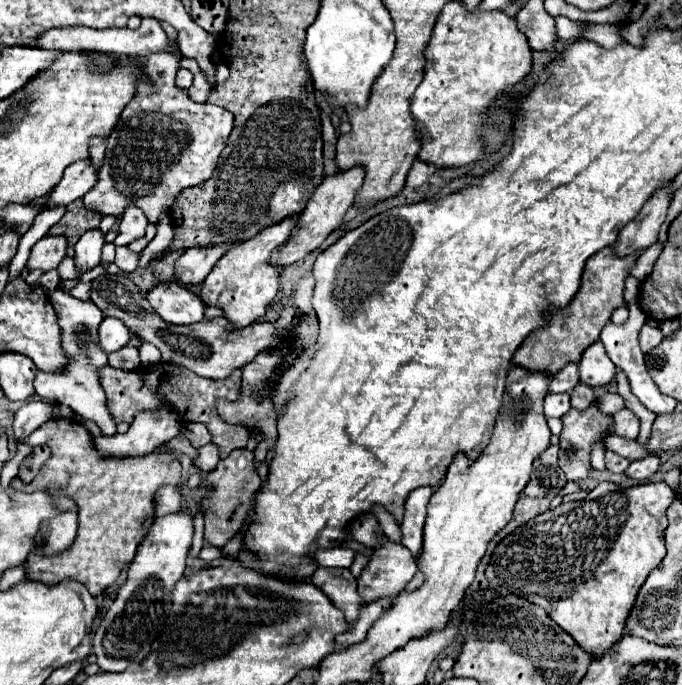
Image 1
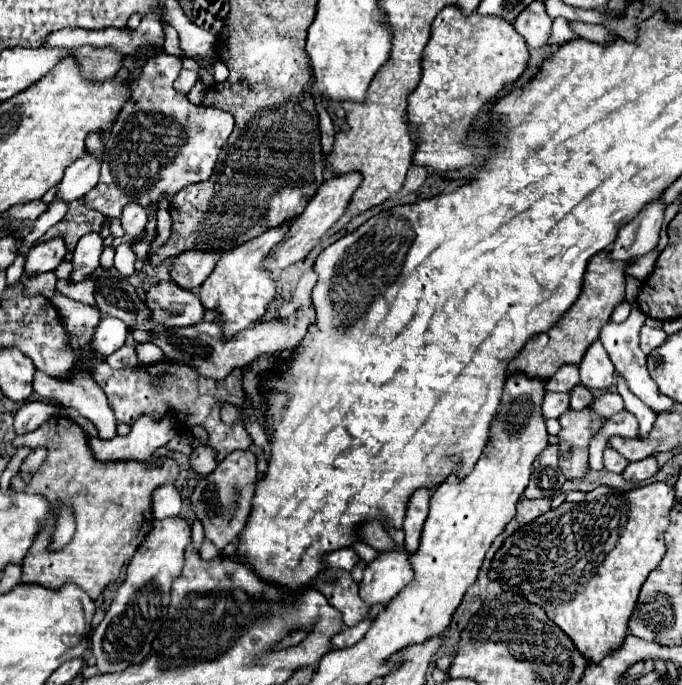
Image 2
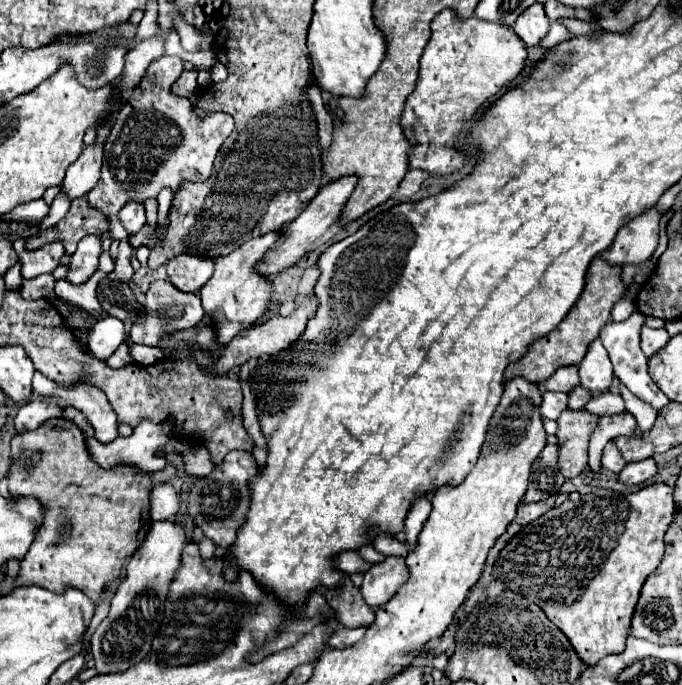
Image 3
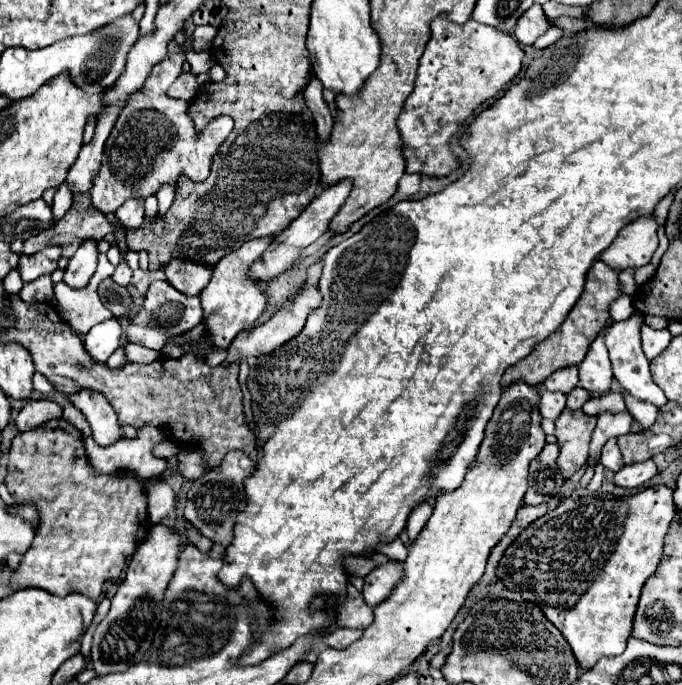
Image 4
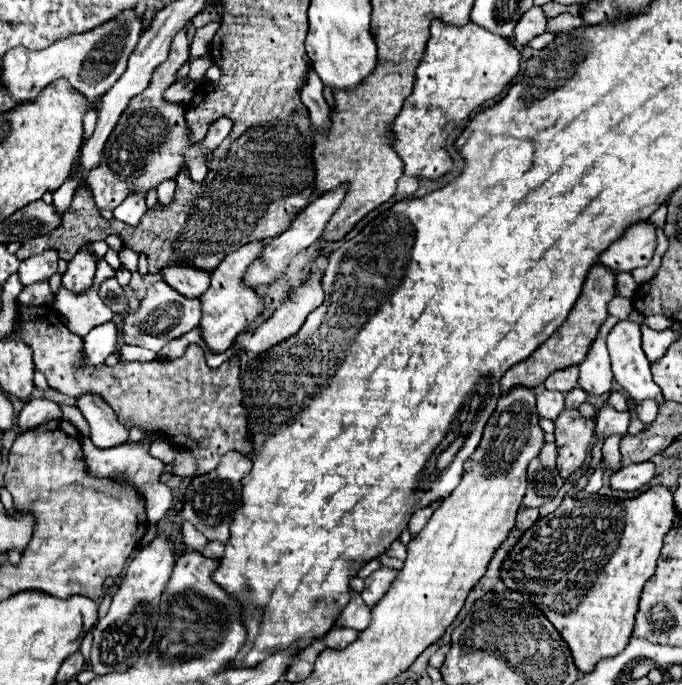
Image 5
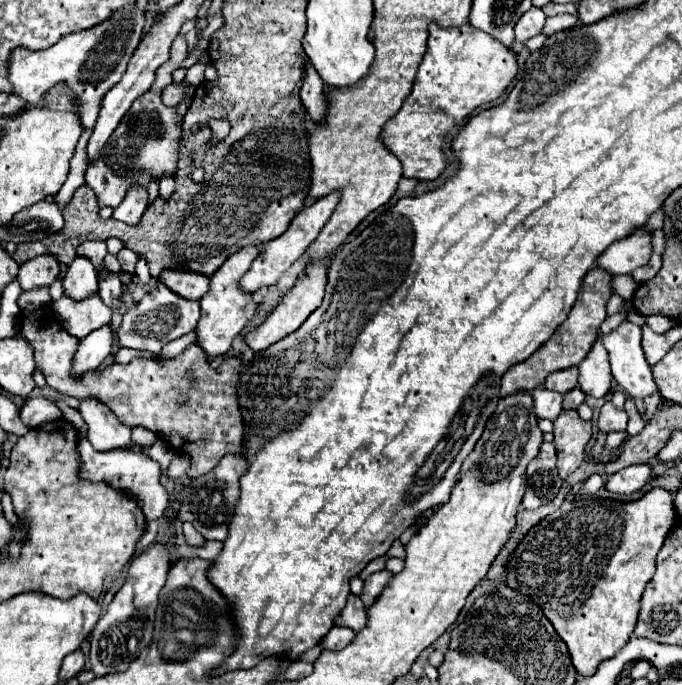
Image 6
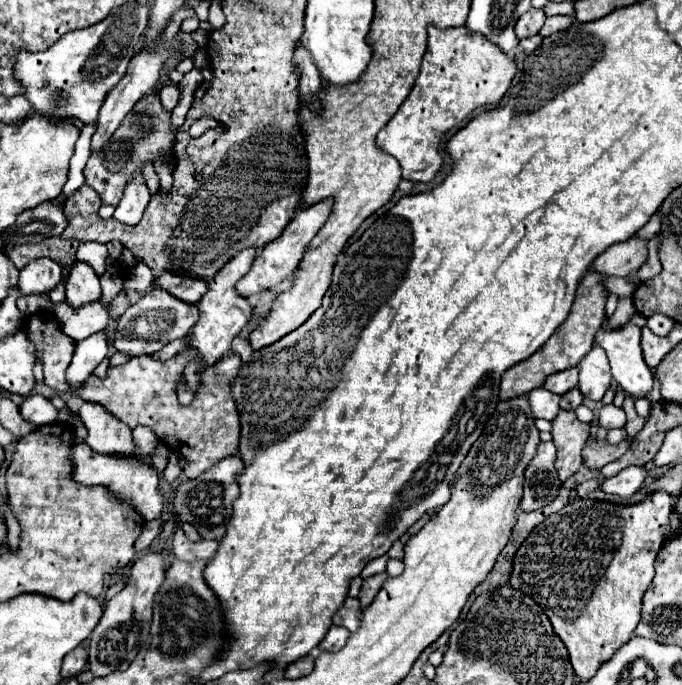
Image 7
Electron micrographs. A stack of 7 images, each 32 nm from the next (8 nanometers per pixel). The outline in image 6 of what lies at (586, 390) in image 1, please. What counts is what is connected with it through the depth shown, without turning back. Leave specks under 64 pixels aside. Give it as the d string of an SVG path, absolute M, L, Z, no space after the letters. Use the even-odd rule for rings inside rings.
M574 388L572 392L566 392L564 394L564 408L566 410L572 410L572 408L578 408L582 402L584 402L586 394L580 390L580 388Z

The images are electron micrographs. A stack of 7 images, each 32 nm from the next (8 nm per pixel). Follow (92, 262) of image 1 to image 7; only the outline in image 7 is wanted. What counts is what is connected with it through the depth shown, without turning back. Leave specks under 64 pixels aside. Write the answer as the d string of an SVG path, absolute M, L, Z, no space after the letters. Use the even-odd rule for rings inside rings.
M76 260L70 266L64 288L66 288L66 300L72 306L82 306L86 302L100 298L98 276L96 276L94 268L82 260Z

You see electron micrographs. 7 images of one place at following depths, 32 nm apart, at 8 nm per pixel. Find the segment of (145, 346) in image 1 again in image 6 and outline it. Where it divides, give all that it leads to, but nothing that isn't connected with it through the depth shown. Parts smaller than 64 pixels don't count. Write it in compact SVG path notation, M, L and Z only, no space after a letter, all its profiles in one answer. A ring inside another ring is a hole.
M118 348L114 356L116 356L116 362L120 362L120 364L128 364L134 358L144 358L144 360L154 358L154 354L150 354L150 352L144 352L144 350L136 352L136 350L130 350L130 348Z

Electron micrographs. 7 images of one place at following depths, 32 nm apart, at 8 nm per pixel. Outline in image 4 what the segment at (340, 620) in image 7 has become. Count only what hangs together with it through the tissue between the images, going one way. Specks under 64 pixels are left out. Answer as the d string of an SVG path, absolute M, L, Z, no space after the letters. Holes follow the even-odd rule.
M348 582L344 602L334 610L336 624L344 628L368 628L374 620L372 608L364 602L362 594Z

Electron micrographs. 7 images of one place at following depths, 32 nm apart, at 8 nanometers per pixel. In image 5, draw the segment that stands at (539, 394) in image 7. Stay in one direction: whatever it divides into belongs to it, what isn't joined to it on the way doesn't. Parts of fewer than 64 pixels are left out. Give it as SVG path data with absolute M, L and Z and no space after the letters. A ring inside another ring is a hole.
M536 388L536 406L538 406L538 414L542 418L550 418L556 420L560 416L560 412L564 410L564 394L562 392L550 392L546 388Z

